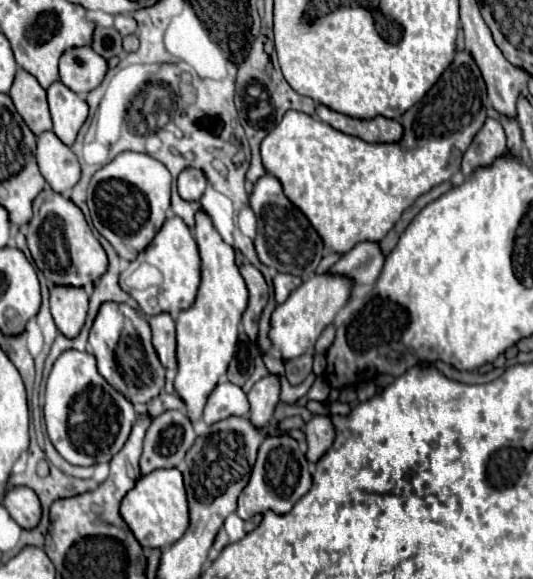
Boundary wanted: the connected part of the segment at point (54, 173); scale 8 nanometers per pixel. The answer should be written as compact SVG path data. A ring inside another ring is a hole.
M45 131L37 137L37 165L57 193L67 193L81 177L77 157L53 131Z

